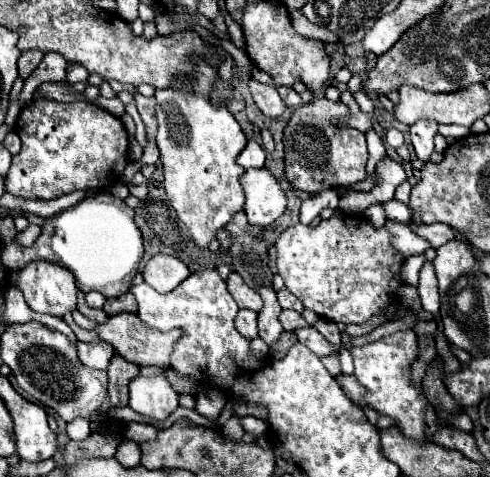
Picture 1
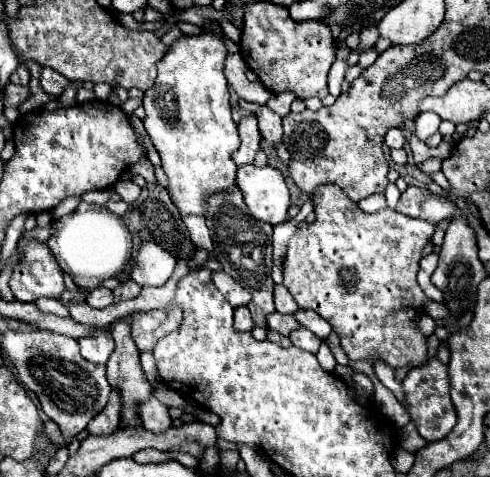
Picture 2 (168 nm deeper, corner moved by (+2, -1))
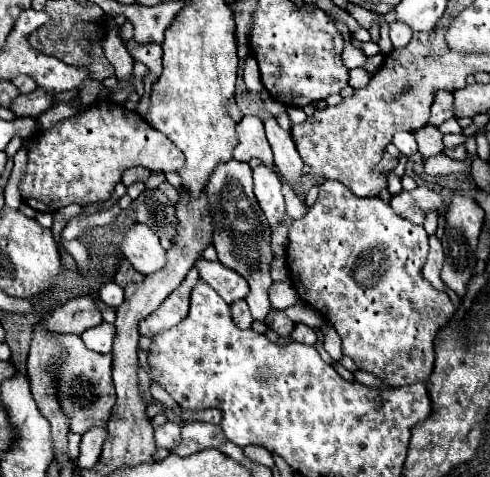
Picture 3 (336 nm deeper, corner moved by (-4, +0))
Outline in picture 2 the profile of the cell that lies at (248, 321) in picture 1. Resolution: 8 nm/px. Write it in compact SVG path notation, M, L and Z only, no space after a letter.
M238 306L234 310L234 328L240 330L240 332L248 332L254 328L254 322L252 322L252 316L248 312L246 306Z

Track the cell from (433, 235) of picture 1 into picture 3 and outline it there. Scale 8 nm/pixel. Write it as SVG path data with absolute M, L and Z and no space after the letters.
M326 179L320 185L318 199L308 209L306 217L292 223L288 239L290 239L290 243L288 243L288 267L292 285L294 285L301 300L312 305L312 307L316 307L334 325L334 329L342 337L344 355L352 357L356 361L358 369L368 371L372 375L378 375L380 379L384 379L392 387L410 385L410 383L416 383L416 381L426 381L430 377L430 373L434 371L434 337L436 337L436 331L450 321L450 317L456 313L456 307L452 305L452 301L448 299L446 293L434 291L434 287L430 287L430 283L422 277L422 267L424 267L424 261L426 261L426 255L428 255L428 235L426 235L424 227L414 225L408 219L396 215L394 209L388 203L384 203L382 199L378 199L378 197L374 197L374 199L356 197L350 189L344 187L344 183Z

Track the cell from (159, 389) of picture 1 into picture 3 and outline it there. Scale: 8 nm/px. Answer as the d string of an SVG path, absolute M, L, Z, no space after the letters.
M166 421L164 425L156 427L156 447L164 447L164 449L174 449L178 439L180 439L180 425L174 425L170 421Z

